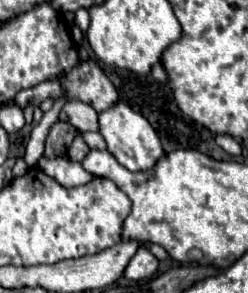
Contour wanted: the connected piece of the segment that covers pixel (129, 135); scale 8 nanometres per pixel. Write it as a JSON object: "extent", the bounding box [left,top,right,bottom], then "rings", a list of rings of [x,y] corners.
{"extent":[98,101,164,171],"rings":[[[118,101],[110,109],[98,113],[98,133],[104,137],[108,151],[130,171],[146,171],[156,165],[156,159],[164,155],[160,139],[152,125],[136,111],[132,111],[126,103]]]}

